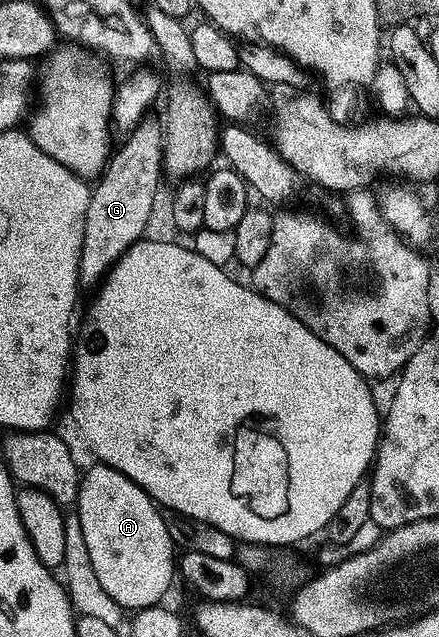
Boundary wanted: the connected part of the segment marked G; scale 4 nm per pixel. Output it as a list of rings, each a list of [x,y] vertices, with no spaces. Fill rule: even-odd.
[[[145,118],[126,137],[121,152],[116,151],[106,172],[92,191],[89,214],[86,216],[85,242],[82,248],[79,282],[82,289],[96,289],[133,245],[140,243],[157,204],[161,180],[165,178],[163,146],[165,128]]]

